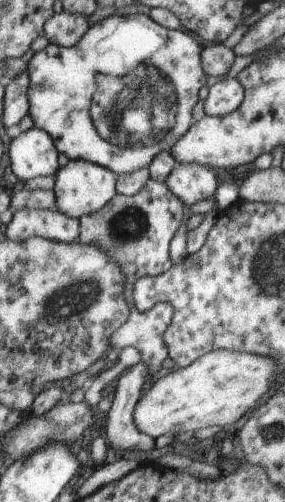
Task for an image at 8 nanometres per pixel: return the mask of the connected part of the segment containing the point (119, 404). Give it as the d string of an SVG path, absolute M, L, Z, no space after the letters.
M141 361L132 366L129 372L125 372L123 376L121 375L119 380L116 380L117 386L114 388L115 397L109 412L106 414L106 438L108 446L113 448L113 450L117 450L121 455L129 450L149 451L157 449L155 439L149 436L149 434L139 432L133 420L137 401L150 383L147 374L149 372L145 372L145 365Z

